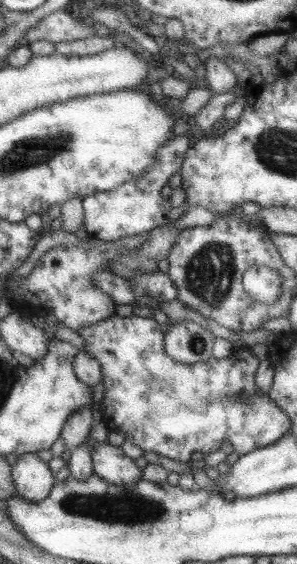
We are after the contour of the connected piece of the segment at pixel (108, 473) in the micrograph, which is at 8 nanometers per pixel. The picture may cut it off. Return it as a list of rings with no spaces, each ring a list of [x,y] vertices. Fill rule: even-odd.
[[[108,441],[96,443],[90,447],[90,453],[94,474],[105,482],[133,485],[139,483],[139,478],[143,478],[144,473],[139,470],[135,460],[127,457],[119,446],[111,445]]]

